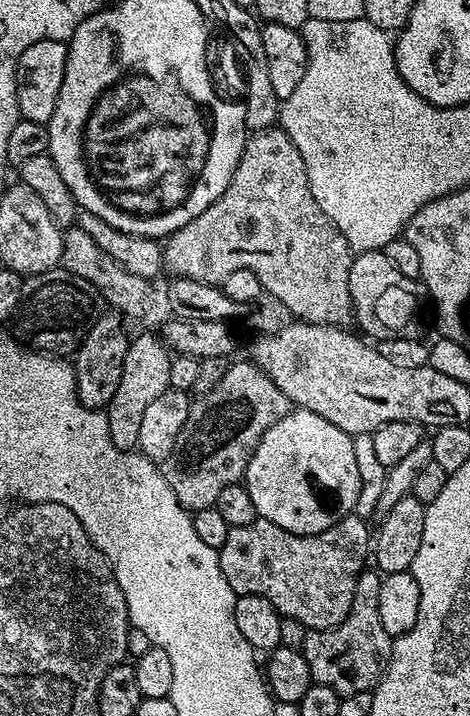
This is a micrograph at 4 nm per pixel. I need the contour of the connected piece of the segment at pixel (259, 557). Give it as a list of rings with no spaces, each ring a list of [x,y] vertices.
[[[358,515],[347,516],[342,518],[334,526],[330,526],[330,530],[322,530],[318,534],[310,534],[303,536],[302,534],[294,534],[290,530],[282,530],[282,526],[274,526],[274,522],[269,520],[257,519],[250,522],[250,526],[238,526],[237,528],[229,528],[226,534],[226,542],[222,542],[222,546],[218,549],[220,553],[220,565],[222,566],[222,574],[226,578],[226,582],[230,582],[230,590],[234,590],[237,596],[249,596],[250,594],[258,594],[262,598],[266,598],[266,602],[270,602],[277,610],[280,611],[281,617],[289,620],[297,620],[302,622],[305,628],[309,630],[319,630],[321,628],[333,628],[338,626],[350,614],[350,606],[354,602],[354,594],[358,586],[358,578],[361,572],[365,571],[366,564],[364,559],[370,556],[370,528],[368,532],[369,521]]]

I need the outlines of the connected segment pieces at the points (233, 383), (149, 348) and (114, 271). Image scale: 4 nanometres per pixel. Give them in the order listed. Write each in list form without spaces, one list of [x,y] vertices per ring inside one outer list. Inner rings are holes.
[[[247,362],[248,364],[232,364],[220,376],[220,381],[205,394],[199,401],[198,399],[193,403],[190,414],[186,418],[186,426],[182,426],[182,434],[178,434],[178,442],[176,449],[169,454],[168,459],[163,461],[162,471],[166,482],[170,482],[170,490],[174,490],[174,498],[178,498],[178,502],[182,507],[187,508],[189,512],[194,513],[198,510],[206,510],[213,507],[218,498],[218,494],[222,494],[222,490],[226,490],[226,486],[231,484],[241,483],[244,479],[244,471],[248,469],[250,458],[254,454],[254,450],[258,446],[258,442],[262,442],[262,434],[266,434],[266,430],[270,430],[270,426],[274,426],[274,422],[278,422],[290,410],[290,402],[286,398],[286,394],[282,394],[282,390],[278,390],[278,386],[274,386],[274,382],[270,377],[261,370],[254,362]]]
[[[152,332],[145,336],[133,335],[129,339],[126,362],[122,366],[122,382],[118,382],[118,390],[114,390],[114,398],[110,398],[106,409],[110,438],[114,446],[125,450],[137,447],[145,411],[170,387],[172,357],[173,353],[157,333],[156,336]]]
[[[75,226],[64,232],[63,254],[60,258],[61,267],[75,277],[86,279],[99,290],[101,299],[113,310],[127,319],[142,318],[150,310],[154,300],[153,283],[138,275],[130,274],[118,266],[116,260],[110,258],[105,251],[95,245],[90,234]]]

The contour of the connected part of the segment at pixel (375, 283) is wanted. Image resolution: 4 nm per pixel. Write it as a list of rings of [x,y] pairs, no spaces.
[[[373,250],[371,252],[362,252],[353,255],[352,265],[350,266],[350,298],[352,299],[352,311],[354,313],[355,323],[360,323],[359,331],[363,333],[365,337],[371,338],[373,341],[376,340],[412,340],[420,332],[420,319],[424,316],[424,300],[426,304],[426,293],[424,285],[420,280],[414,278],[406,278],[406,274],[402,274],[398,269],[386,259],[386,254],[383,250]]]

